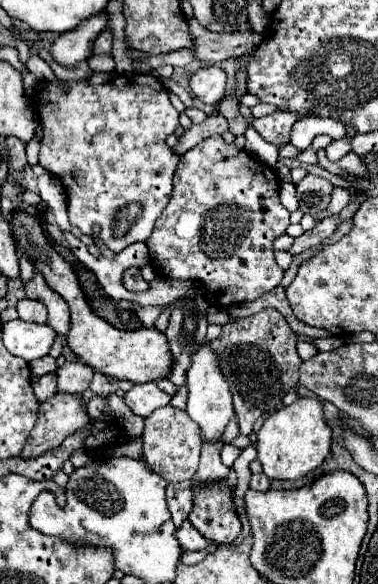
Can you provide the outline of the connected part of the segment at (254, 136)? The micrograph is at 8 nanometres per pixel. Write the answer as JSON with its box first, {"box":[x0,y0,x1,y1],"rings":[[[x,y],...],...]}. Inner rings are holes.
{"box":[244,123,278,167],"rings":[[[252,123],[248,125],[244,137],[246,137],[246,145],[244,145],[246,153],[250,153],[252,157],[260,159],[262,163],[266,163],[270,167],[274,167],[278,163],[278,147],[268,143],[268,141],[264,141],[260,137],[260,133],[256,129],[252,129]]]}

